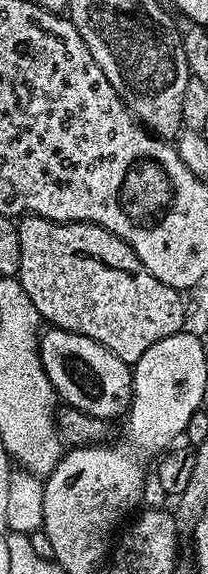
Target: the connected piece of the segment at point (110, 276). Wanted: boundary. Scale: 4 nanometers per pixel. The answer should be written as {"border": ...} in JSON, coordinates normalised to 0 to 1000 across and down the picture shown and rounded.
{"border":[[[125,375],[82,390],[82,406],[91,408],[91,436],[101,437],[91,486],[111,505],[130,505],[130,519],[149,519],[149,526],[168,526],[168,540],[188,540],[202,559],[221,566],[298,571],[361,582],[399,582],[399,589],[438,589],[457,596],[514,603],[514,610],[534,610],[534,617],[553,617],[596,634],[625,638],[659,634],[668,624],[688,624],[688,615],[702,610],[726,610],[726,603],[745,603],[745,596],[784,596],[784,589],[875,577],[894,570],[889,530],[870,524],[875,510],[856,503],[764,491],[764,484],[745,484],[745,477],[726,477],[726,470],[707,470],[707,463],[688,463],[688,456],[668,456],[649,436],[630,436],[630,429],[611,429],[611,422],[591,422],[591,415],[534,408],[534,401],[514,401],[471,390],[380,390],[365,387],[288,390],[202,376]]]}

